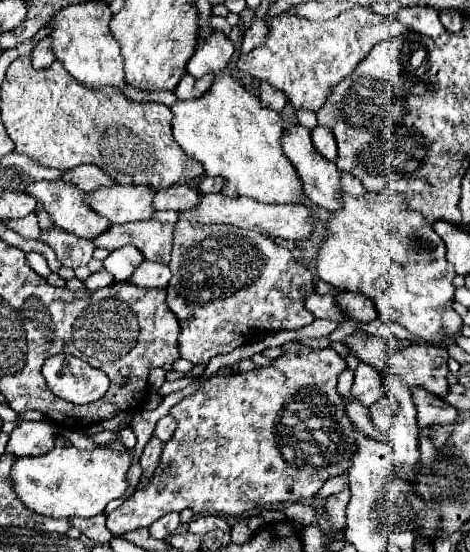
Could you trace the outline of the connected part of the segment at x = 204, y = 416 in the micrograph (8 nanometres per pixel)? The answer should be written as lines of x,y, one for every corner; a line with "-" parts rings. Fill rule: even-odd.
287,342
283,344
285,354
277,360
273,360
271,366
265,368
257,368
253,372
247,374
227,374
227,376
211,376
205,384
201,384
201,388
197,392
193,392
191,396
185,396
181,402
177,402
171,408
171,416
177,420
177,430
173,434
173,438
169,442
165,442
163,446
163,454
161,454
161,464
155,470
155,474
151,476
151,482
137,490
129,500
125,500
117,510
107,514
107,528
121,536
125,532
137,530
137,528
149,528
153,522
157,522
161,516
169,514
169,512
181,512
185,508
193,510
193,514
223,514
223,516
241,516
247,514
253,508
261,508
265,504
277,504
277,502
297,502
297,500
305,500
311,498
319,492
319,488
325,484
325,480
345,474
349,468
349,458
355,452
355,434
353,434
353,422
347,418
345,414
345,406
341,396
337,394
337,376
347,368
345,360
333,350
333,348
325,348
325,350
313,350
295,342

